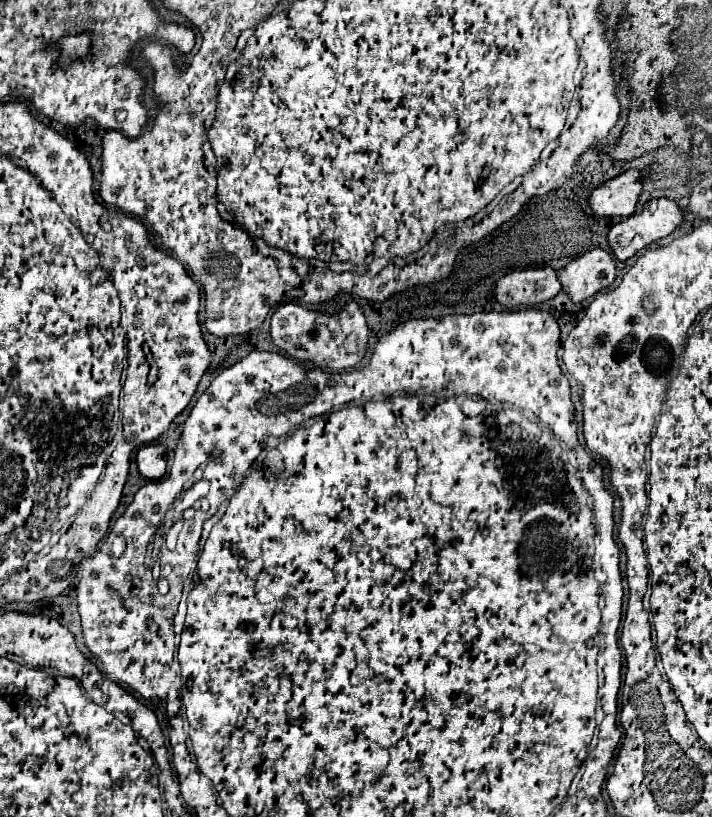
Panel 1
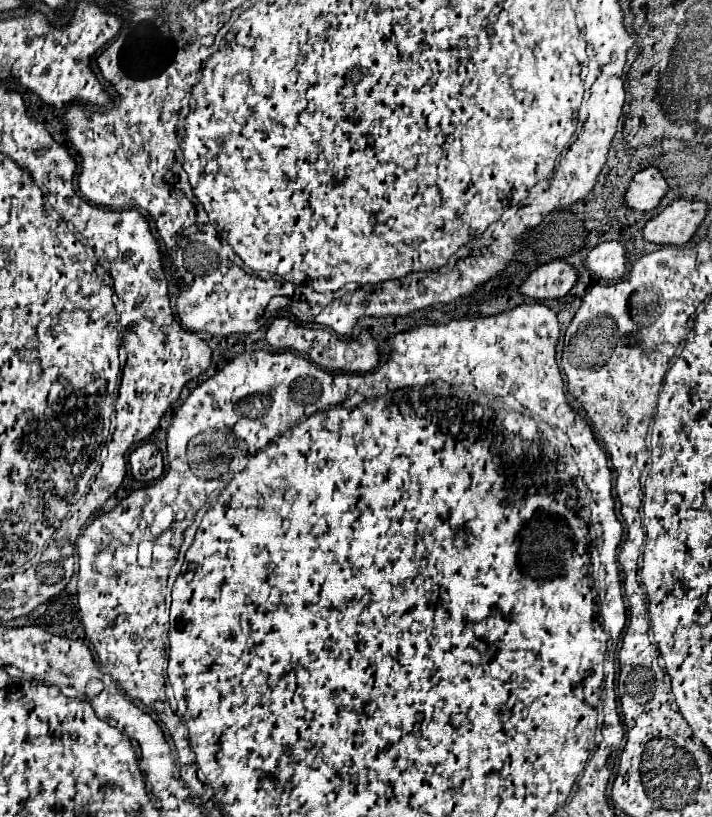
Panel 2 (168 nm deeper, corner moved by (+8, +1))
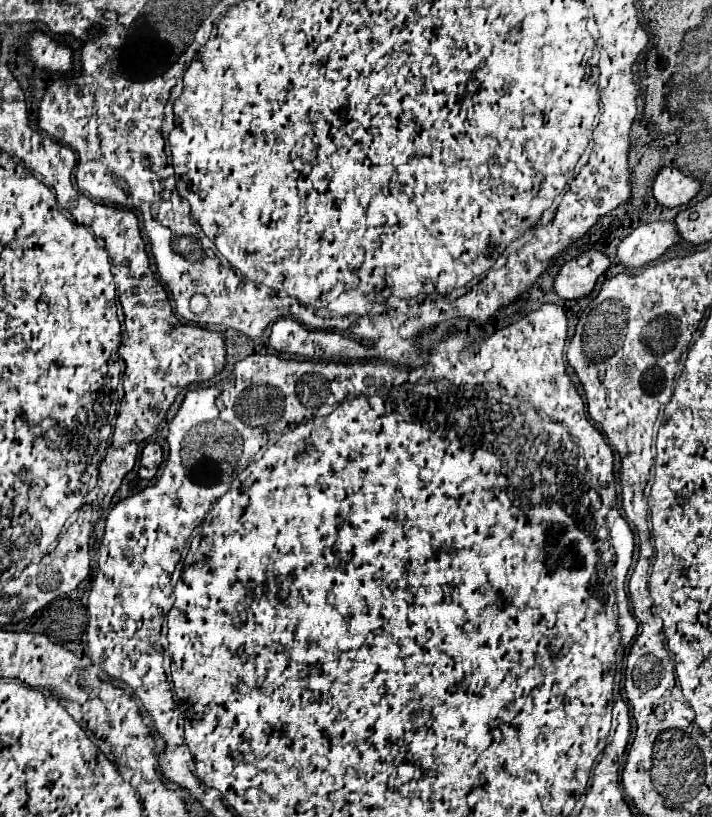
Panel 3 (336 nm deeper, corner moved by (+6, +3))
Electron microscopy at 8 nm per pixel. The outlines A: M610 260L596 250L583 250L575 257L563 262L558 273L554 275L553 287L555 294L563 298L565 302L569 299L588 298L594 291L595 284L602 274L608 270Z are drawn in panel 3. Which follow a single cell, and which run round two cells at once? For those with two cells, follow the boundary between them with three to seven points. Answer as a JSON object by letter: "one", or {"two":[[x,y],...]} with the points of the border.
{"A":"one"}

